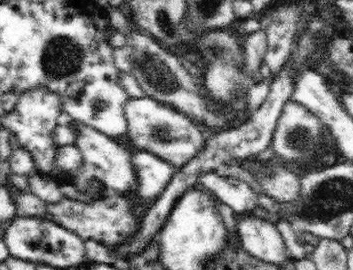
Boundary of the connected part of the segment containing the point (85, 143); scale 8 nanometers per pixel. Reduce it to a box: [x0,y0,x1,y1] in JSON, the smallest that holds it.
[72,123,136,195]

